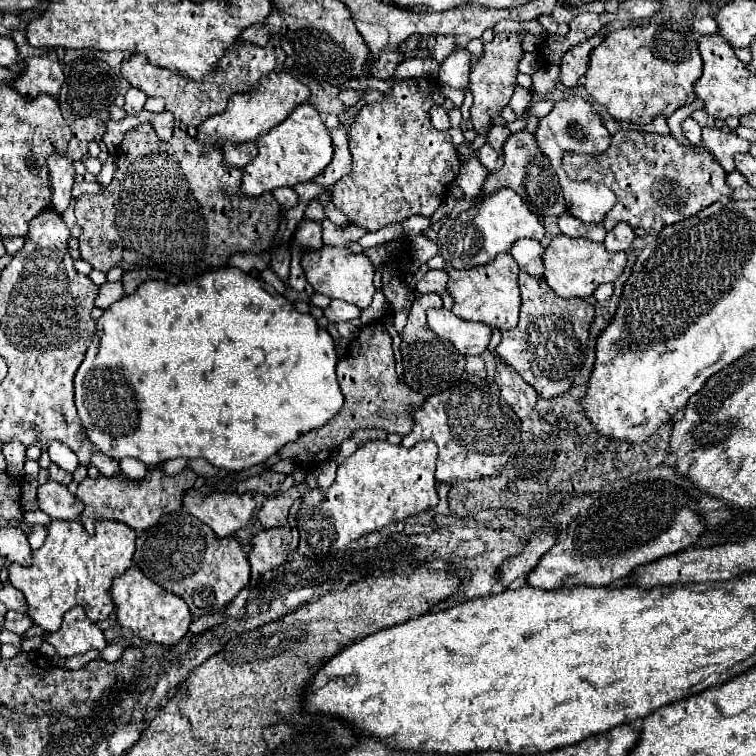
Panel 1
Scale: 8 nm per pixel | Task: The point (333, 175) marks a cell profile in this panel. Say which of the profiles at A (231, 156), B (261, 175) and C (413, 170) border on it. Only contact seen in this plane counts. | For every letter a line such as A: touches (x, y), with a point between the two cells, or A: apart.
A: apart
B: touches (332, 156)
C: touches (351, 159)

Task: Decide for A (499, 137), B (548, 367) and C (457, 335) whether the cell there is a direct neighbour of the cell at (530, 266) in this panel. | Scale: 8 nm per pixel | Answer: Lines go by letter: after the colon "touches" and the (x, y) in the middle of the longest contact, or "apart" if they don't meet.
A: apart
B: touches (530, 274)
C: apart

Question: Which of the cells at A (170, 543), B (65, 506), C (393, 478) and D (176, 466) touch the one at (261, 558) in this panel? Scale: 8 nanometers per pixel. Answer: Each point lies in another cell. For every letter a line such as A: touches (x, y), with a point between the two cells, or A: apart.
A: touches (249, 567)
B: apart
C: touches (299, 536)
D: apart

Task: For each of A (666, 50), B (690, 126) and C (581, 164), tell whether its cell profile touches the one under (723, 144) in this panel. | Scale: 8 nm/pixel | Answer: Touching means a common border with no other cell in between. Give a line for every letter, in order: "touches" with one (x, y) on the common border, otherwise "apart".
A: apart
B: touches (701, 137)
C: touches (714, 159)

